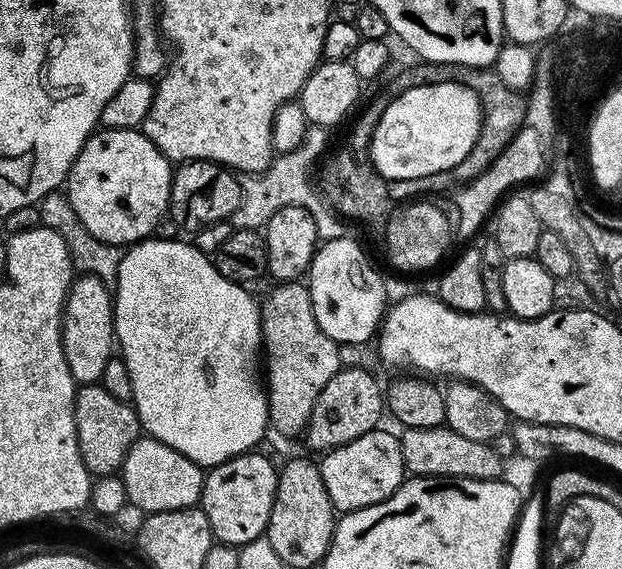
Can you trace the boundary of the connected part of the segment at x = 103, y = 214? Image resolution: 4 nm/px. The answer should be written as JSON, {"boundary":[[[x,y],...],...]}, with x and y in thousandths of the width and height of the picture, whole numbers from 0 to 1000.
{"boundary":[[[162,225],[145,236],[111,299],[111,357],[146,415],[174,432],[206,436],[241,417],[267,381],[278,301],[272,279],[225,227]]]}

